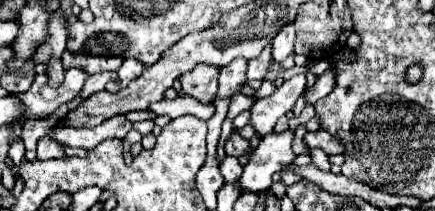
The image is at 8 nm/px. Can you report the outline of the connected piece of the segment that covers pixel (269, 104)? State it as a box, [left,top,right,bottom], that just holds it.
[250,75,306,139]

